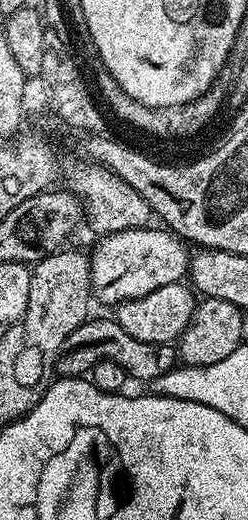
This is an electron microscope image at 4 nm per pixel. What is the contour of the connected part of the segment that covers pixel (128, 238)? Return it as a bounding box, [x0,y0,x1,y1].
[90,225,189,305]

